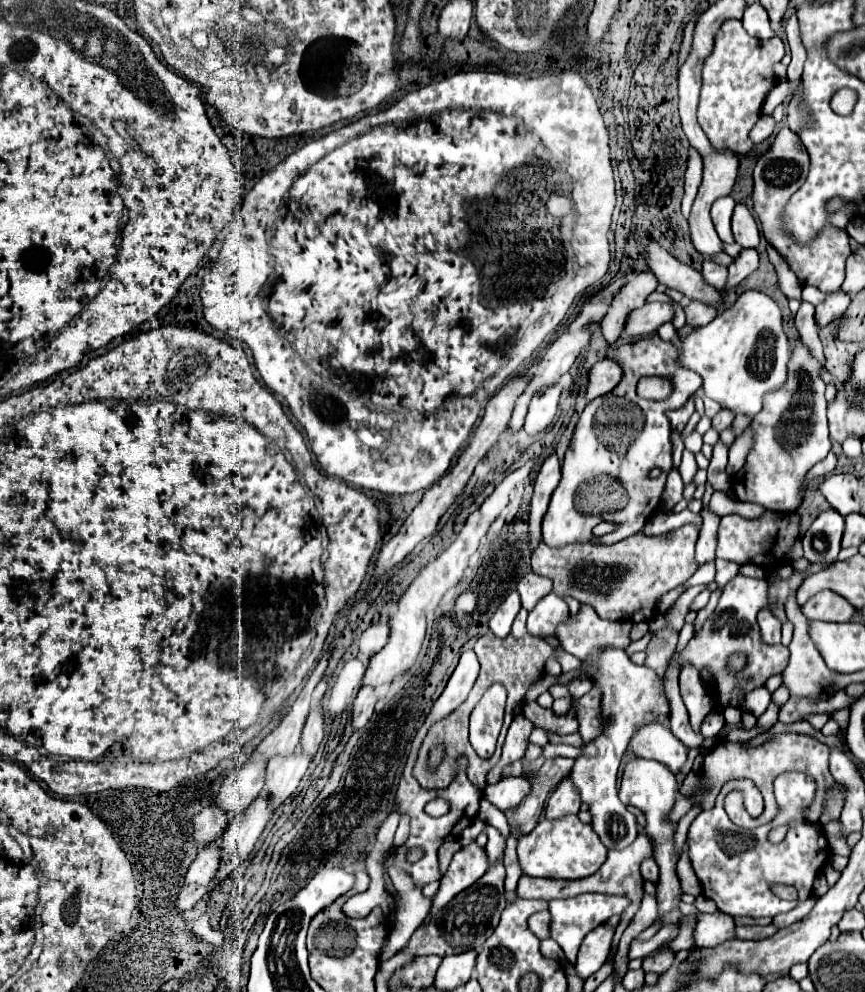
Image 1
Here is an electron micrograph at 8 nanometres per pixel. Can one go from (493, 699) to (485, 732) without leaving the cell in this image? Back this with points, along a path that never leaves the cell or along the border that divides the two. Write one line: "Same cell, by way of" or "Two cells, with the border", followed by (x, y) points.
Same cell, by way of (490, 717)

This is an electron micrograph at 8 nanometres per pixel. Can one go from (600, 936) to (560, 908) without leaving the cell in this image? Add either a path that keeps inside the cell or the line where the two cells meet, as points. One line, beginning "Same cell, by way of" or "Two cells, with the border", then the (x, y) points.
Two cells, with the border (574, 964), (576, 963), (583, 939), (595, 927), (603, 925), (611, 917), (615, 915), (620, 916)

